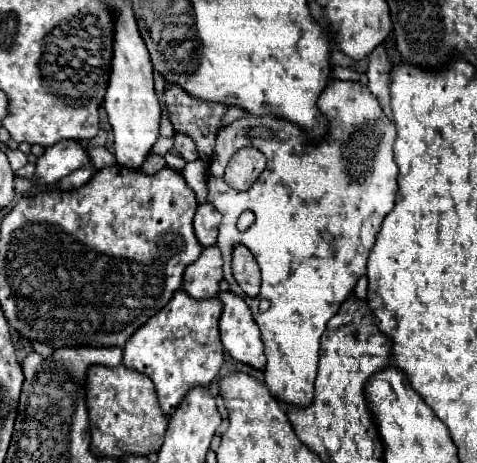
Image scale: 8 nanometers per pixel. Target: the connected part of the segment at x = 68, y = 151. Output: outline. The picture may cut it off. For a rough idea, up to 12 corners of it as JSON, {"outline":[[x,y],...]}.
{"outline":[[60,141],[36,163],[34,185],[54,185],[90,165],[78,141]]}

